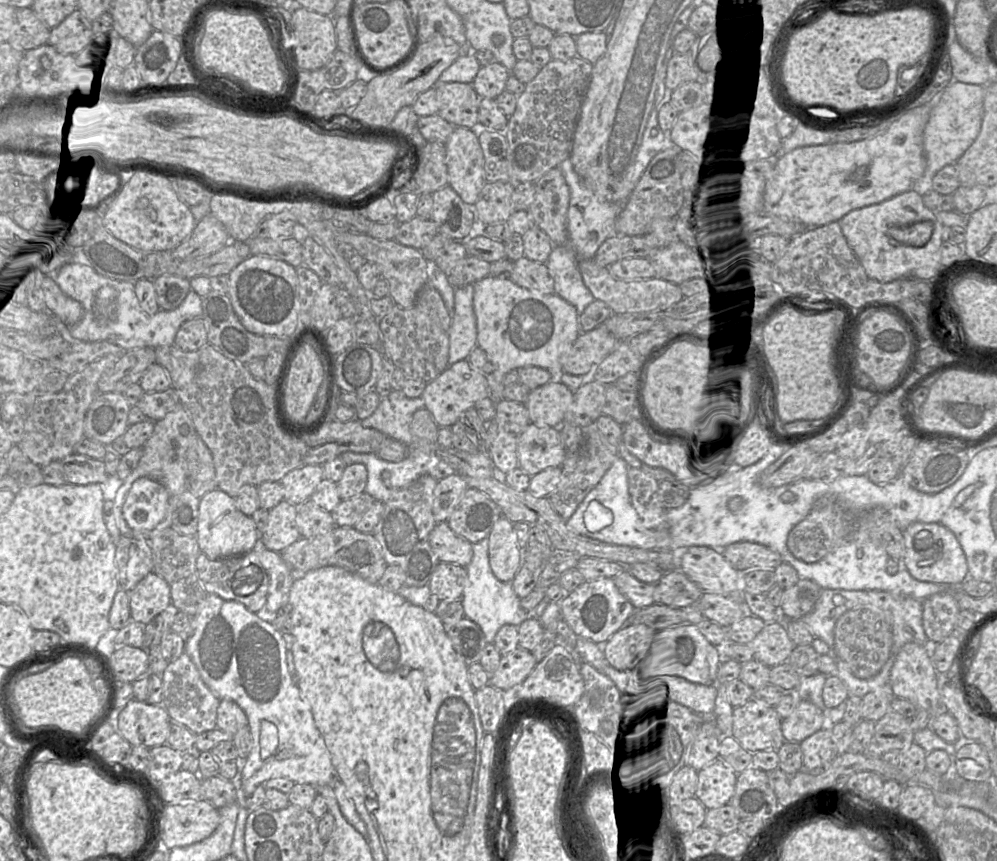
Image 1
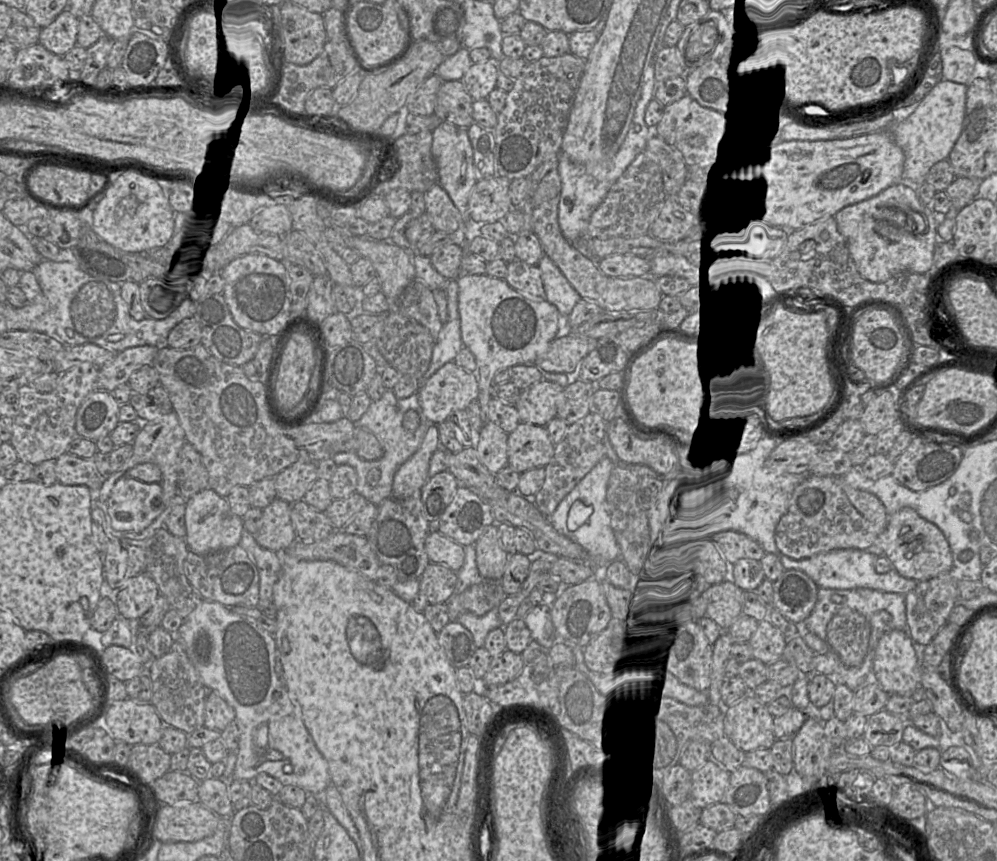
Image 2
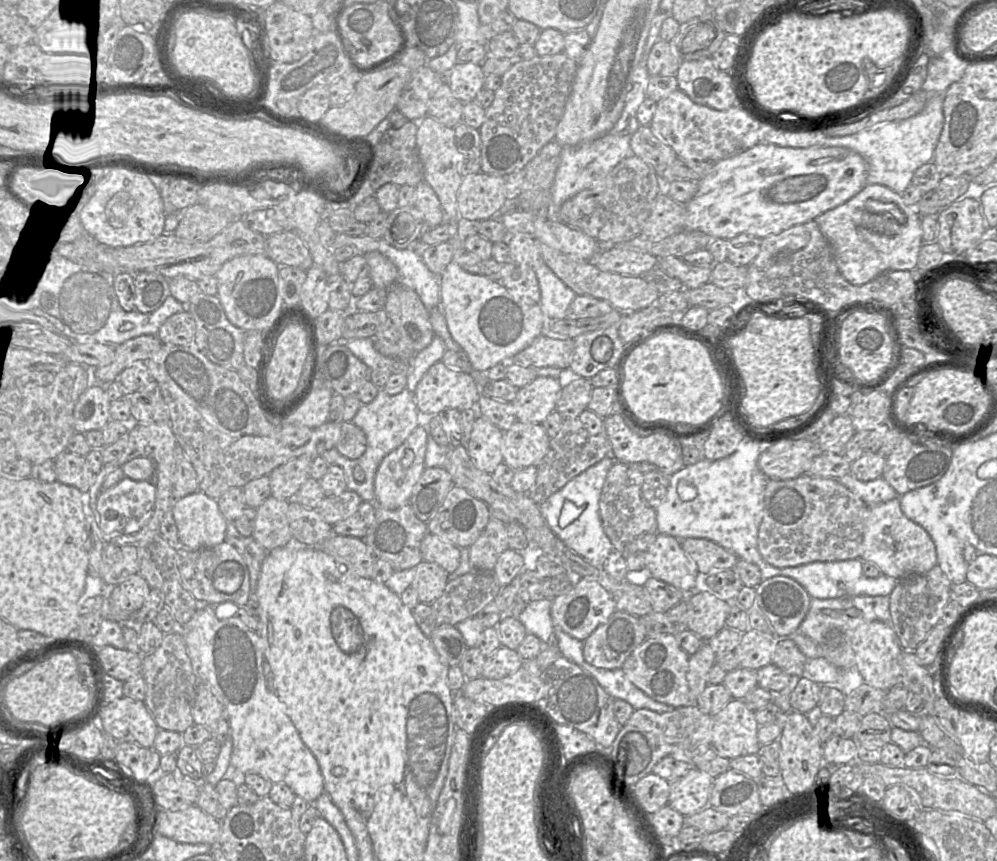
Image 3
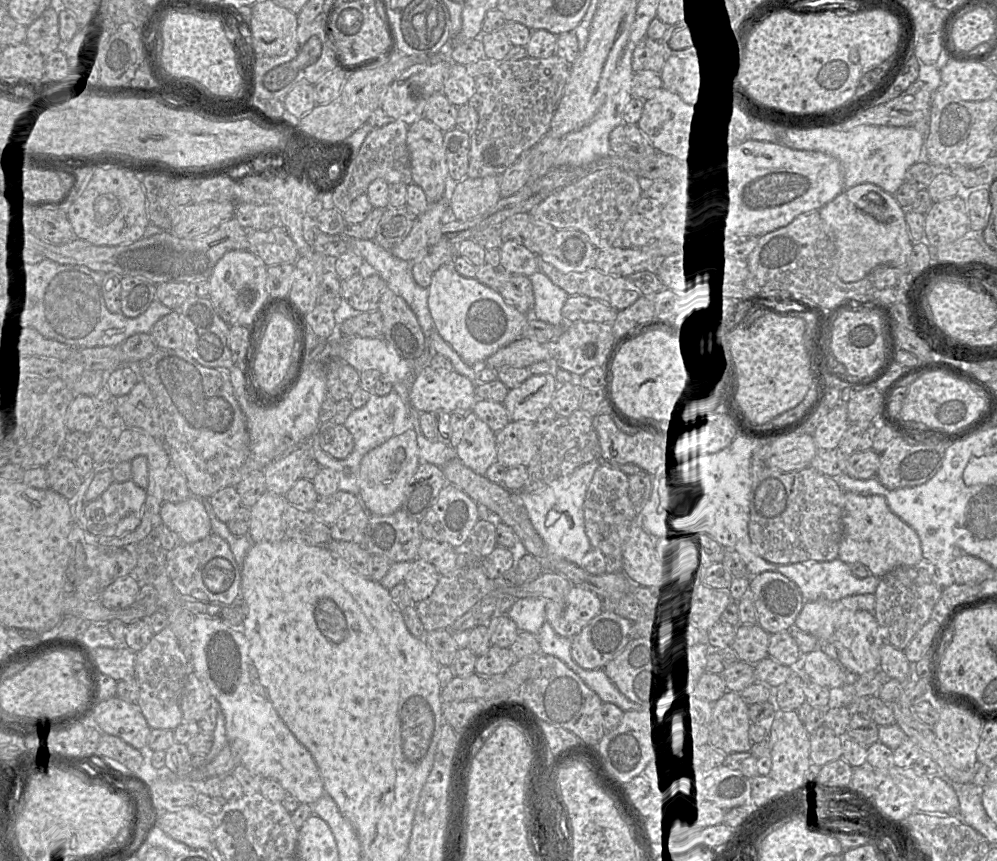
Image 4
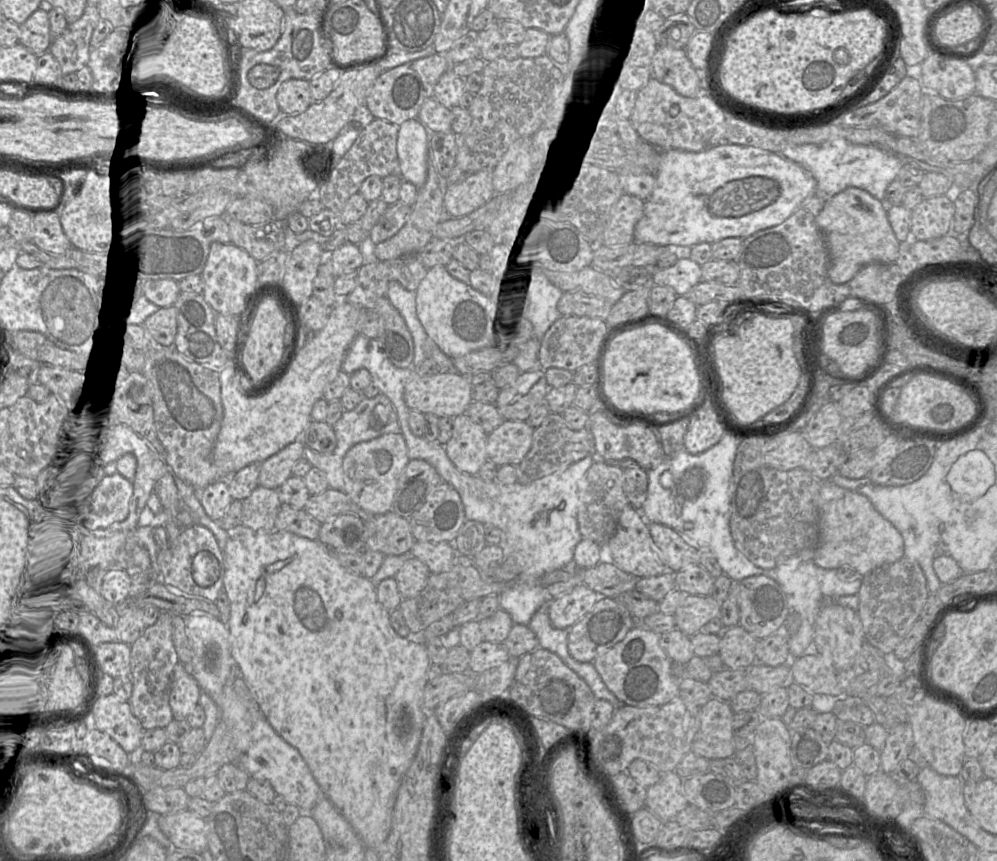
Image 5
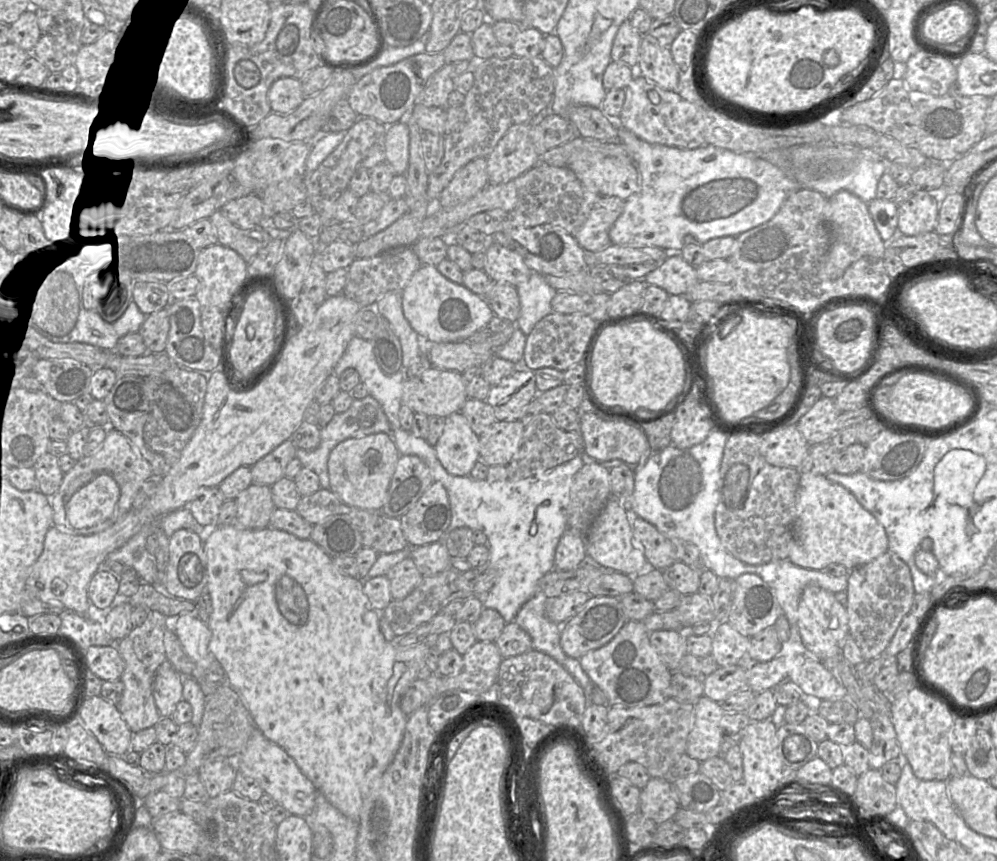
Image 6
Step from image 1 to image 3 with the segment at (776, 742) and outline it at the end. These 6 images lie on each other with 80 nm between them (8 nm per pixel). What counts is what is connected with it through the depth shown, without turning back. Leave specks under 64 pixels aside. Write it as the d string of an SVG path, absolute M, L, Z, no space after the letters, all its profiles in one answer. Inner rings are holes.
M732 699L713 717L712 749L710 750L730 760L741 755L758 754L761 747L757 737L759 727L755 712L747 707L744 700Z

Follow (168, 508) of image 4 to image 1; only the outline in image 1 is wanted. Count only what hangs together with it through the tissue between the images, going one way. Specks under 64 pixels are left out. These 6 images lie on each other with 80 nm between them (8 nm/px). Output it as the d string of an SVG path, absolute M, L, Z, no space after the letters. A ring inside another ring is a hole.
M216 488L200 498L198 528L195 537L201 553L210 559L248 553L260 540L260 534L253 519L239 511L235 499L227 493Z

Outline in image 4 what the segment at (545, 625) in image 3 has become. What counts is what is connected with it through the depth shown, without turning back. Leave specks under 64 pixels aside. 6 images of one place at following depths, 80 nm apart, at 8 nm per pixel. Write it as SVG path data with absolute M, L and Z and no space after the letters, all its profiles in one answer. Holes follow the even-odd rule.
M539 597L518 598L508 611L519 630L537 636L546 619L547 599Z

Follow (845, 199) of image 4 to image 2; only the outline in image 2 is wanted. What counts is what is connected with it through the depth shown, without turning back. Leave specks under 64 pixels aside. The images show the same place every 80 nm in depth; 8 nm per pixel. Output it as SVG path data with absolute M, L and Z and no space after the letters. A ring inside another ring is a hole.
M894 184L869 199L842 208L833 218L864 279L885 282L902 273L929 274L938 242L939 216L922 205L914 186Z

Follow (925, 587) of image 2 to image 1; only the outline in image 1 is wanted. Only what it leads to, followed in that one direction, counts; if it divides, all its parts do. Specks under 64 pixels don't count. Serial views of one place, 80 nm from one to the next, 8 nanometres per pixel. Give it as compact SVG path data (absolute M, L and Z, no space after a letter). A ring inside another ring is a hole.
M952 592L937 593L922 600L922 623L930 642L939 643L957 627L960 607Z

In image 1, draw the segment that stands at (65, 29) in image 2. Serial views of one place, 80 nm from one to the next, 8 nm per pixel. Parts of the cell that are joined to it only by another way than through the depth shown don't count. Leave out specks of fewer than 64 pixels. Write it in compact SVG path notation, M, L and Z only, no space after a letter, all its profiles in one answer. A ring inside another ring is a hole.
M76 9L51 29L48 44L63 55L76 55L92 45L92 22Z

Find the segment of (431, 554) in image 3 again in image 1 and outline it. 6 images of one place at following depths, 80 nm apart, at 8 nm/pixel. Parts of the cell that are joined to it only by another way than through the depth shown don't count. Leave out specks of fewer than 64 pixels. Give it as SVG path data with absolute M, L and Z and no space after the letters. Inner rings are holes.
M447 522L436 524L429 542L440 562L466 567L472 559L473 544L455 534Z

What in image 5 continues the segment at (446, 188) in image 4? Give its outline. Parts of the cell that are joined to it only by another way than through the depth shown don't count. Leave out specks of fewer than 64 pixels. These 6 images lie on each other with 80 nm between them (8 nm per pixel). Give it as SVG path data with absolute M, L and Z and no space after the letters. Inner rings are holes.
M412 119L399 125L397 156L400 177L418 188L422 187L428 174L428 131L418 120Z

